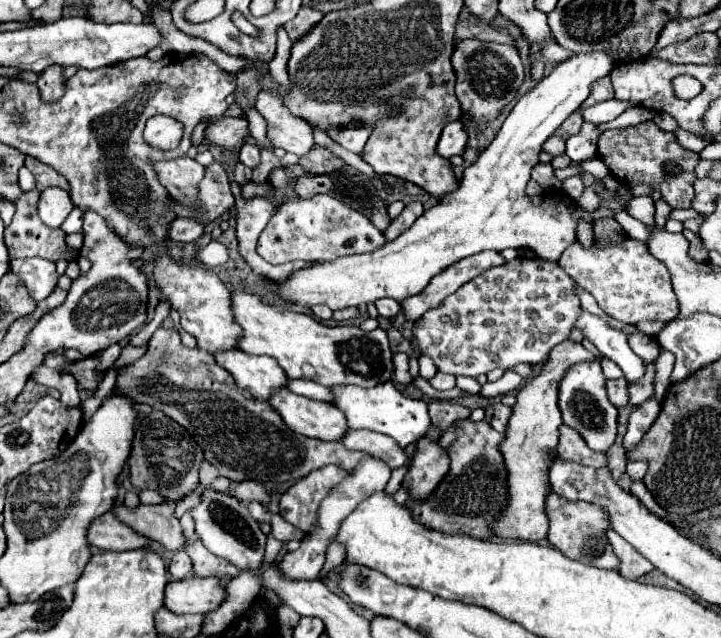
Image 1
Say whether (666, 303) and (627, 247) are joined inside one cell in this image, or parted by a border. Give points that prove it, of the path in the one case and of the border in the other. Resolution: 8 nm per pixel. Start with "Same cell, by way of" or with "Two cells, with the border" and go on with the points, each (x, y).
Same cell, by way of (645, 276)

